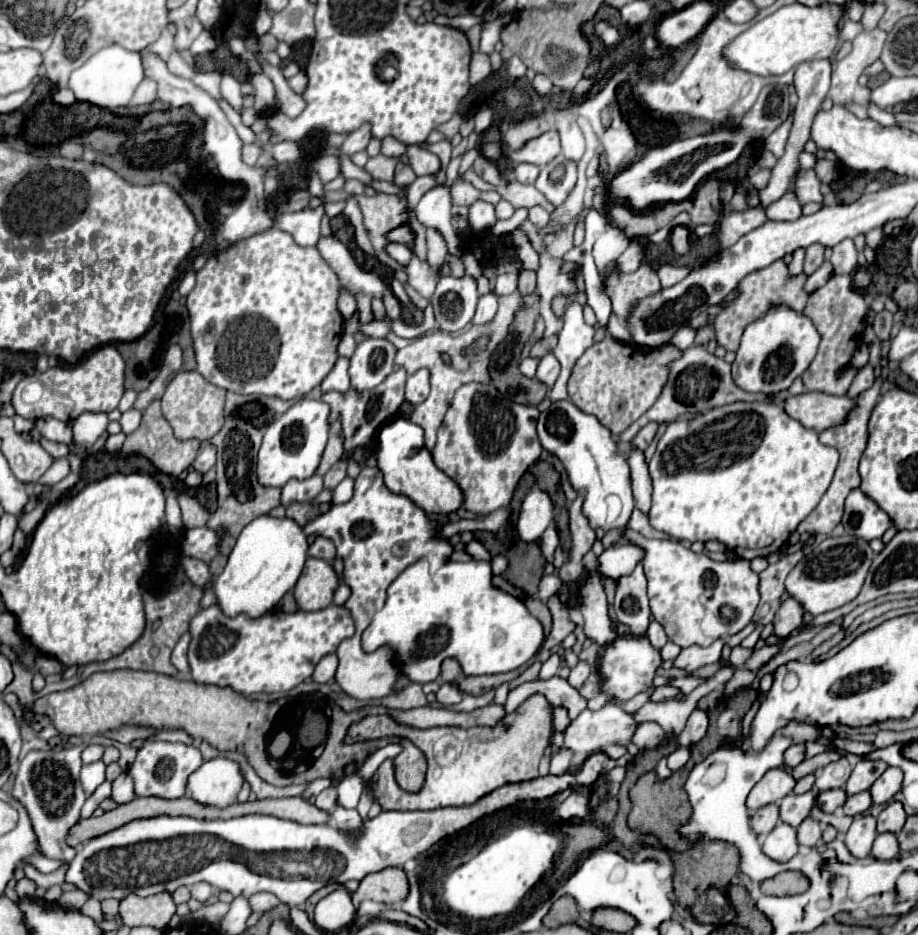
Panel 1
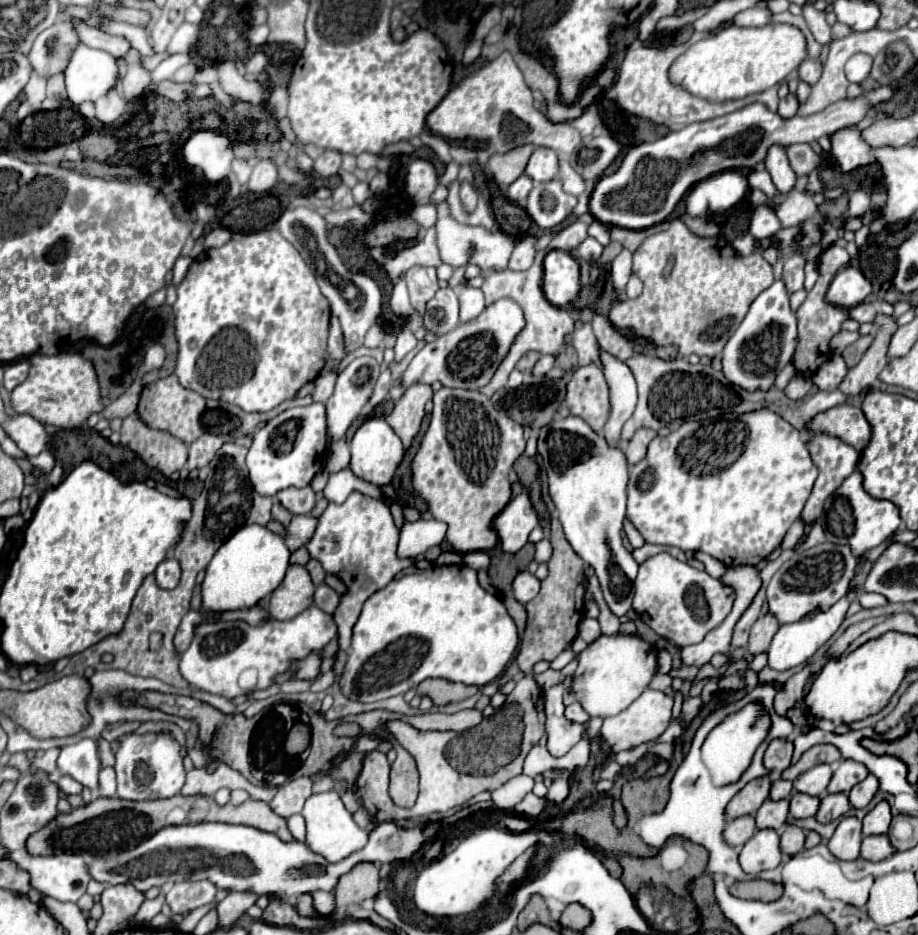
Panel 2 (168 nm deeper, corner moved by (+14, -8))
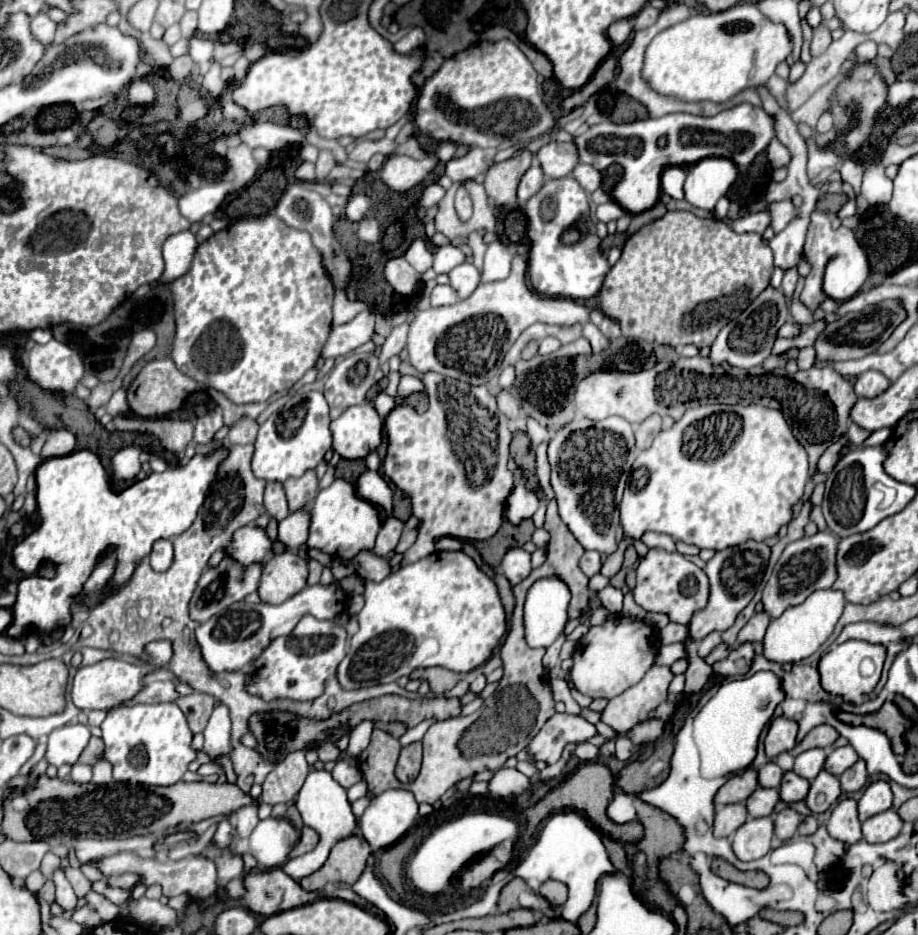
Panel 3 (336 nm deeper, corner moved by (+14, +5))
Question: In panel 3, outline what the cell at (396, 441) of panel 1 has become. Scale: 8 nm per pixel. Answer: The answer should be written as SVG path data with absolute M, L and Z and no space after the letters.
M371 403L355 405L353 409L347 409L339 419L331 421L331 433L333 433L333 449L339 451L345 459L365 459L371 451L377 451L383 441L383 419L379 417L377 409Z

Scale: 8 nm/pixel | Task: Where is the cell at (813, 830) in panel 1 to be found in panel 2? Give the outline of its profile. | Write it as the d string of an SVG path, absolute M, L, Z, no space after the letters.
M785 824L781 830L781 852L787 856L799 854L803 850L803 842L805 842L805 832L799 826L793 824Z

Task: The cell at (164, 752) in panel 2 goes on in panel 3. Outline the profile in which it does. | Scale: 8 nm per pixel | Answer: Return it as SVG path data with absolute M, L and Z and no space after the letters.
M175 703L133 705L109 711L101 723L105 759L113 765L113 779L139 785L173 785L197 757L191 749L191 729Z

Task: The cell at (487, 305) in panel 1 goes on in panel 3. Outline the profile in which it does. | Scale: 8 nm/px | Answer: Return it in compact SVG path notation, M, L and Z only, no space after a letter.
M463 263L449 271L451 287L457 291L459 299L467 299L479 285L481 285L481 273L473 263Z

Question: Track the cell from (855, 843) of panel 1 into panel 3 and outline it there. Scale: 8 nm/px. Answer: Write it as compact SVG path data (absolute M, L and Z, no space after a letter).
M843 799L837 803L837 807L833 809L833 813L827 821L827 831L833 839L843 841L845 845L853 845L863 839L861 823L857 819L857 801L855 799Z

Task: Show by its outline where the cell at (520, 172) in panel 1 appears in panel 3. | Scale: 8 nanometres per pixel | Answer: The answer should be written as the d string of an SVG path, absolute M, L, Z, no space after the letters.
M533 163L527 169L527 173L521 177L521 181L519 181L519 187L517 187L517 201L519 201L519 205L525 205L527 199L533 193L537 193L537 189L541 189L541 185L543 185L543 171L541 171L539 163Z

